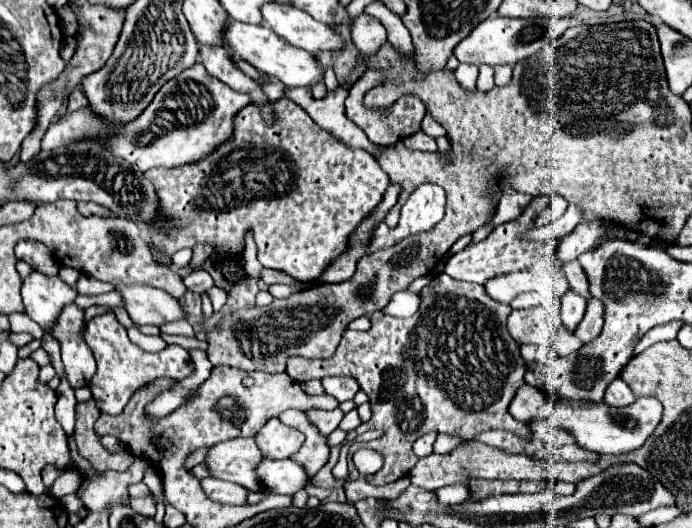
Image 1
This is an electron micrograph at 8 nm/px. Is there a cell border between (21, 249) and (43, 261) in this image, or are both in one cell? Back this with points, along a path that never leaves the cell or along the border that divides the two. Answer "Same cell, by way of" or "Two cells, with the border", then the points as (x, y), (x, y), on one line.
Same cell, by way of (37, 253)

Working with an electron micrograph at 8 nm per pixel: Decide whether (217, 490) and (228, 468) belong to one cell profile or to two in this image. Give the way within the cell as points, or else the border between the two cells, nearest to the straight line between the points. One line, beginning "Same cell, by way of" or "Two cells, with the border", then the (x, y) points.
Two cells, with the border (211, 476), (214, 476), (215, 478), (221, 480), (237, 483), (238, 485), (245, 487), (249, 491)

